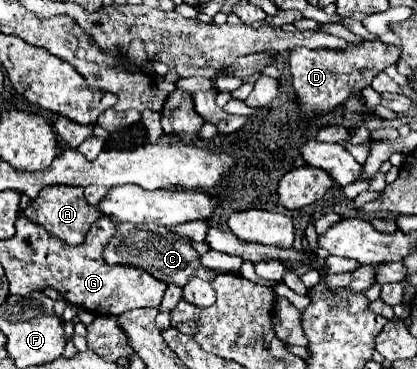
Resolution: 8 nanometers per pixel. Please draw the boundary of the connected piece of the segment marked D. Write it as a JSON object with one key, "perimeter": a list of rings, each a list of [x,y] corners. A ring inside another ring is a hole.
{"perimeter":[[[363,39],[361,43],[349,43],[345,49],[307,49],[295,47],[289,57],[293,87],[301,101],[301,113],[323,113],[331,111],[353,93],[359,93],[363,87],[371,85],[385,67],[393,63],[393,45],[381,41]]]}

